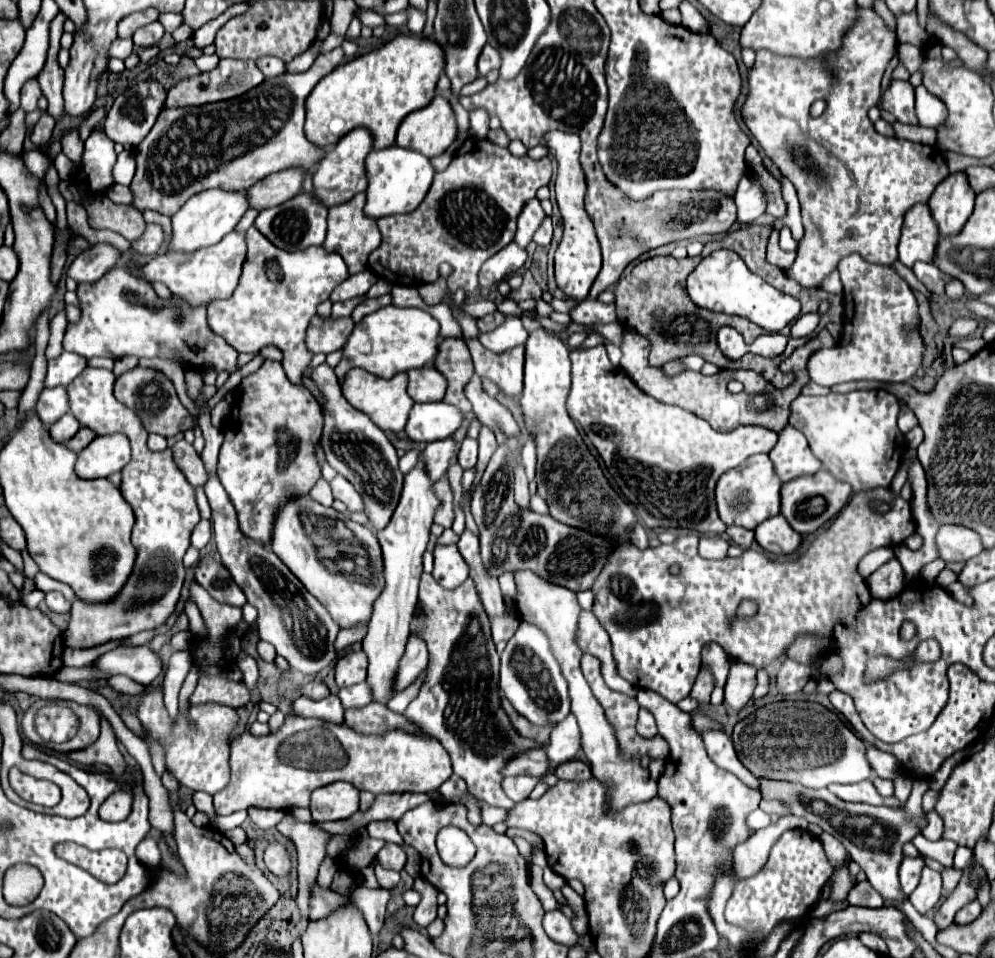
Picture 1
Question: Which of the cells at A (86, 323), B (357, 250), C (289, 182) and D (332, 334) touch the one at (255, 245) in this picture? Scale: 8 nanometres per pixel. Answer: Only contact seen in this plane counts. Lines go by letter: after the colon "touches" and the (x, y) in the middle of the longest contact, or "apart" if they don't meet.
A: touches (217, 333)
B: touches (339, 255)
C: apart
D: touches (305, 336)

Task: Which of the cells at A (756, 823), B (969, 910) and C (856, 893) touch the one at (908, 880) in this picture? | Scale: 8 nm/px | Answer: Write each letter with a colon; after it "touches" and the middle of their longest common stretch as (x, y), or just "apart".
A: apart
B: apart
C: apart

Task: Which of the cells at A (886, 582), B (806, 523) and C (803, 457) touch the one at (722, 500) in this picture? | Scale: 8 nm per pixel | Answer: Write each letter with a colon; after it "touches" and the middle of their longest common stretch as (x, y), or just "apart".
A: apart
B: touches (780, 498)
C: touches (775, 468)

